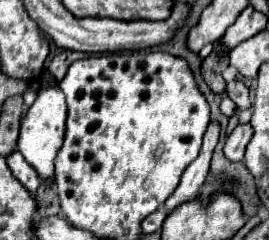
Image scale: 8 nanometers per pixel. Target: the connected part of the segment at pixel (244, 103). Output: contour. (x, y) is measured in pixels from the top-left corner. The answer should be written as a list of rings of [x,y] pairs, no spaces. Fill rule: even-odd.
[[[230,81],[226,85],[226,95],[238,105],[238,109],[250,109],[250,91],[242,81]]]

